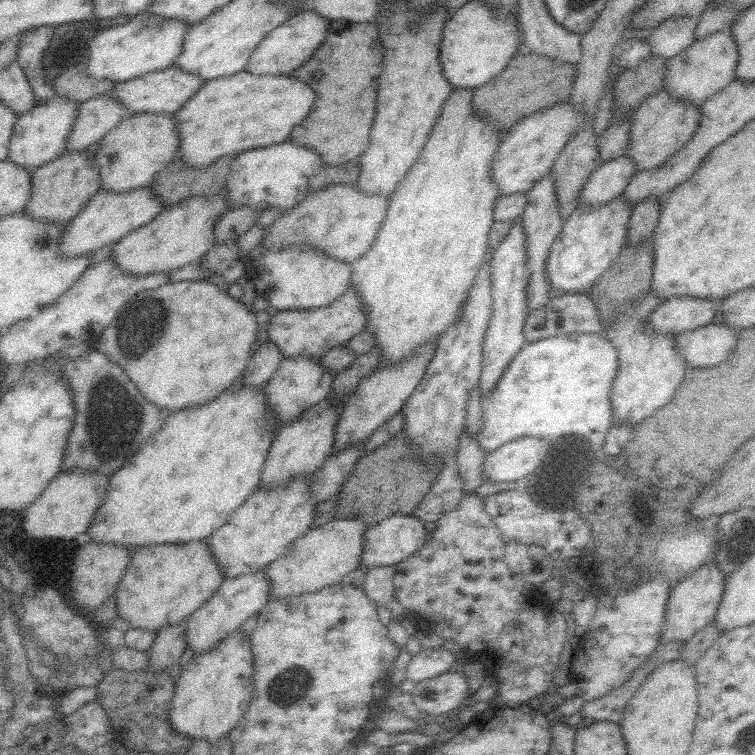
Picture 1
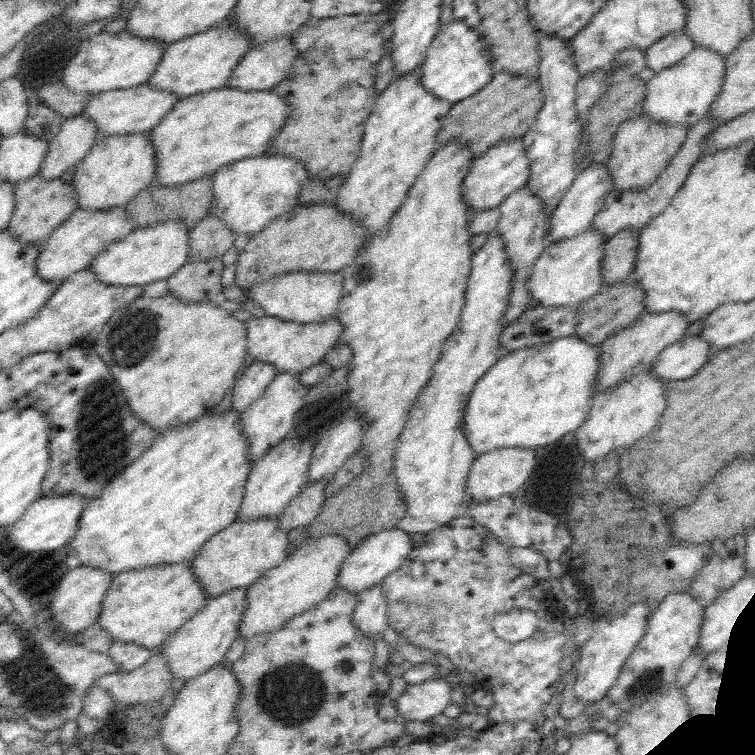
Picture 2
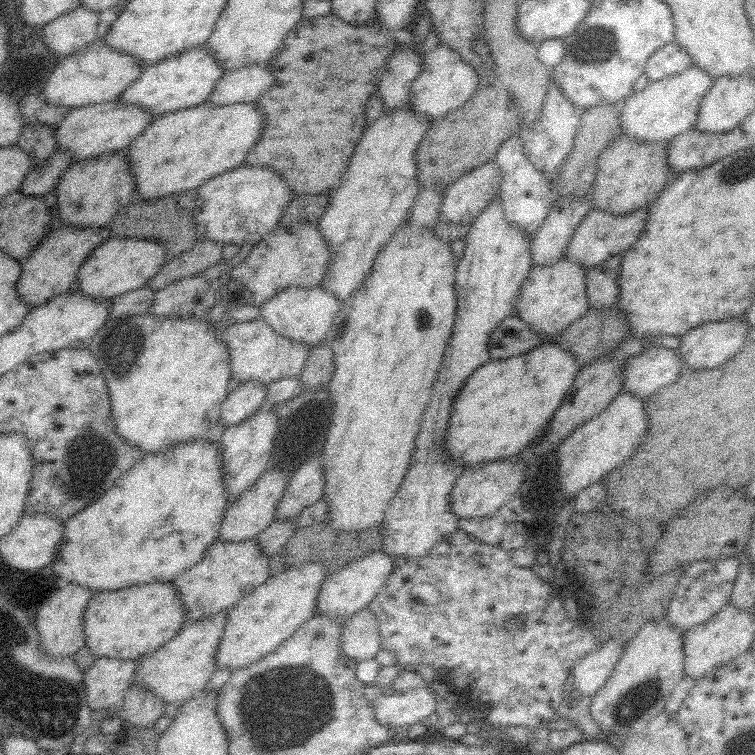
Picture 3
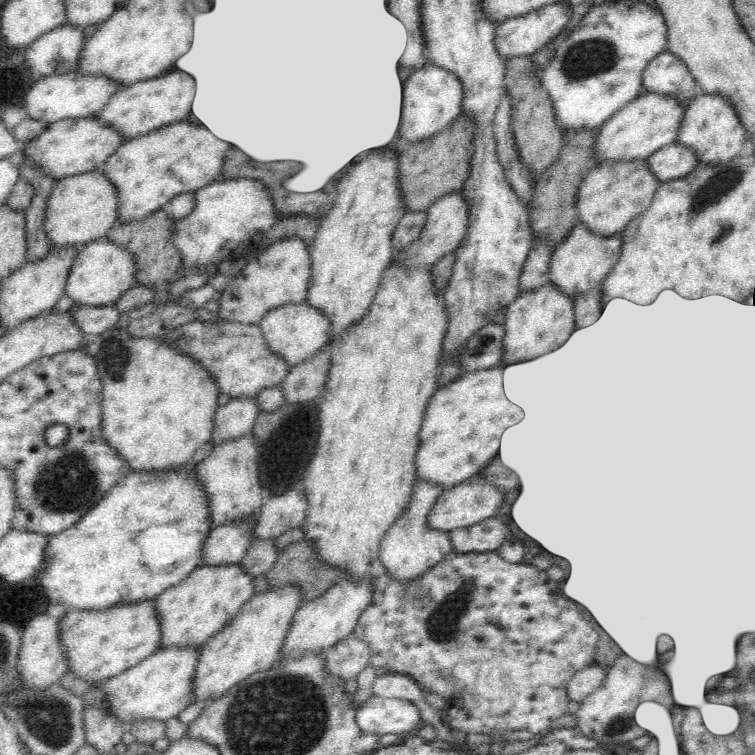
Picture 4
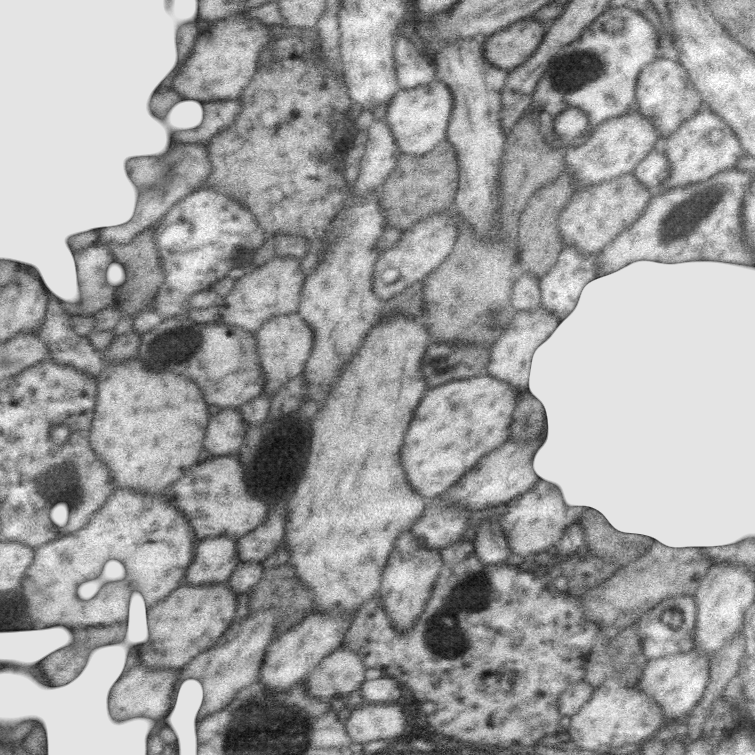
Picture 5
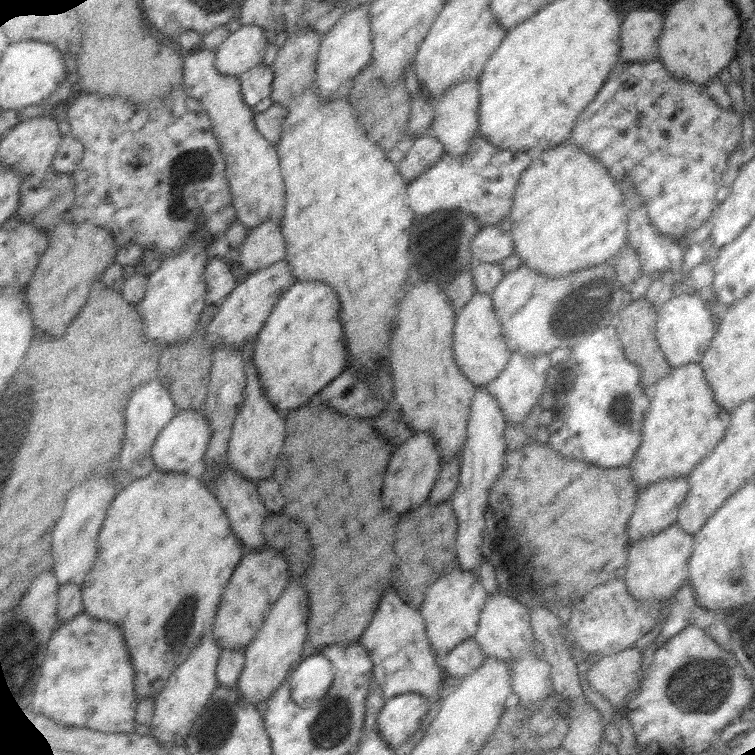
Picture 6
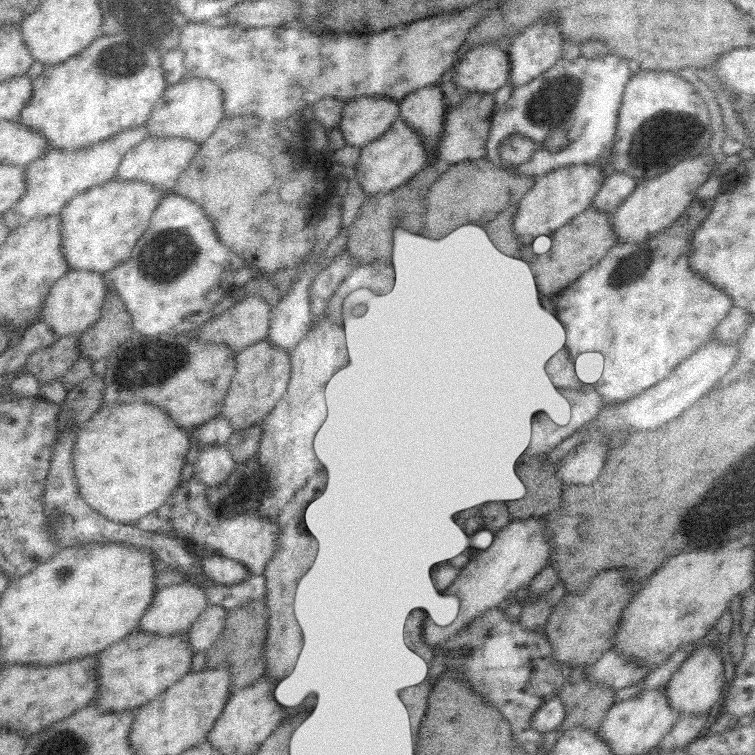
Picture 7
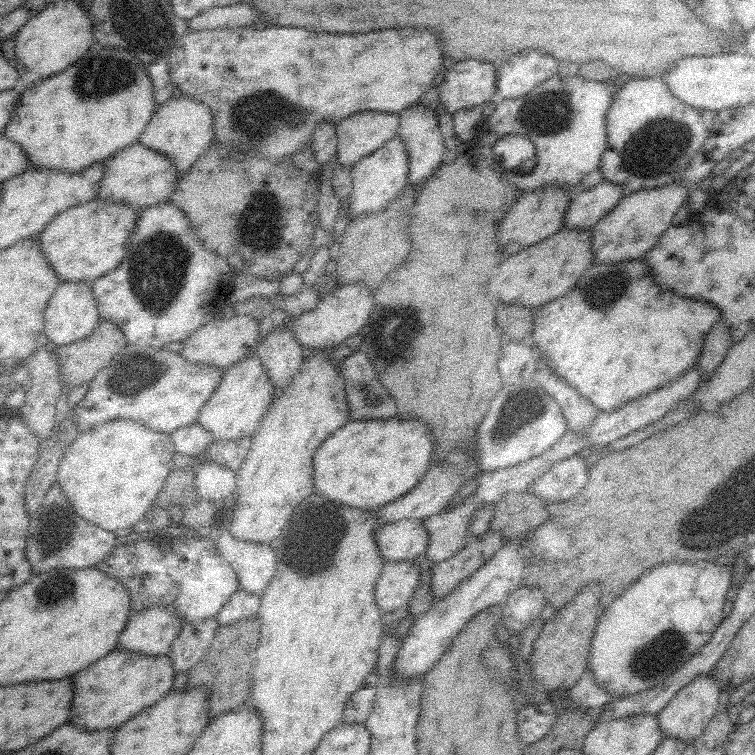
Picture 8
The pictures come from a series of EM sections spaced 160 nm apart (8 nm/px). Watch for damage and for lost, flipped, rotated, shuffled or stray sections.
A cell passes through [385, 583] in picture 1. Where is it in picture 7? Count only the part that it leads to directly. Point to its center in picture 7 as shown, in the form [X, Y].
[281, 754]

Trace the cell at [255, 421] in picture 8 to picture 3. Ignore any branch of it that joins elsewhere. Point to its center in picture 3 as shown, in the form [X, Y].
[305, 314]

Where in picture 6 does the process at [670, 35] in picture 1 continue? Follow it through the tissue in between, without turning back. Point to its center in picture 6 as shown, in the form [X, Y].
[229, 743]

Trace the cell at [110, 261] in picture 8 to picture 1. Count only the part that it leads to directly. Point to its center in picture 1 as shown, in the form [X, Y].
[245, 112]

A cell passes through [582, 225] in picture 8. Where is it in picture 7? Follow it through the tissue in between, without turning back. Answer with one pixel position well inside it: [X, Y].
[618, 187]

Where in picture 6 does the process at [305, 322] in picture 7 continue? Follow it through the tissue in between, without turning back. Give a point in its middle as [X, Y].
[485, 448]

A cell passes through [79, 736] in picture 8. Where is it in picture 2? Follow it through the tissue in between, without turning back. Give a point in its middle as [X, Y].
[201, 645]

